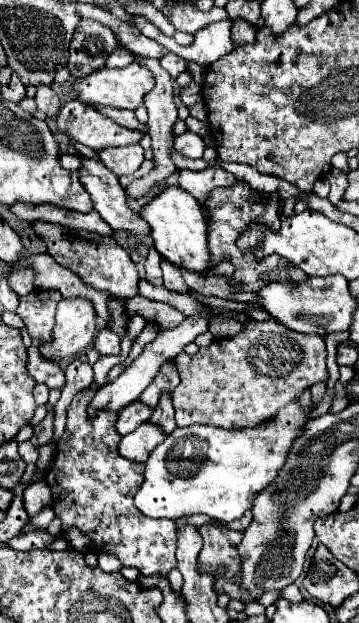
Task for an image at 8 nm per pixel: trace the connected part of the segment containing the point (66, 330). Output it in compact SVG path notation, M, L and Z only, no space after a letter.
M64 299L58 303L56 325L52 341L40 343L40 353L46 359L76 357L82 353L96 335L94 305L86 299Z

